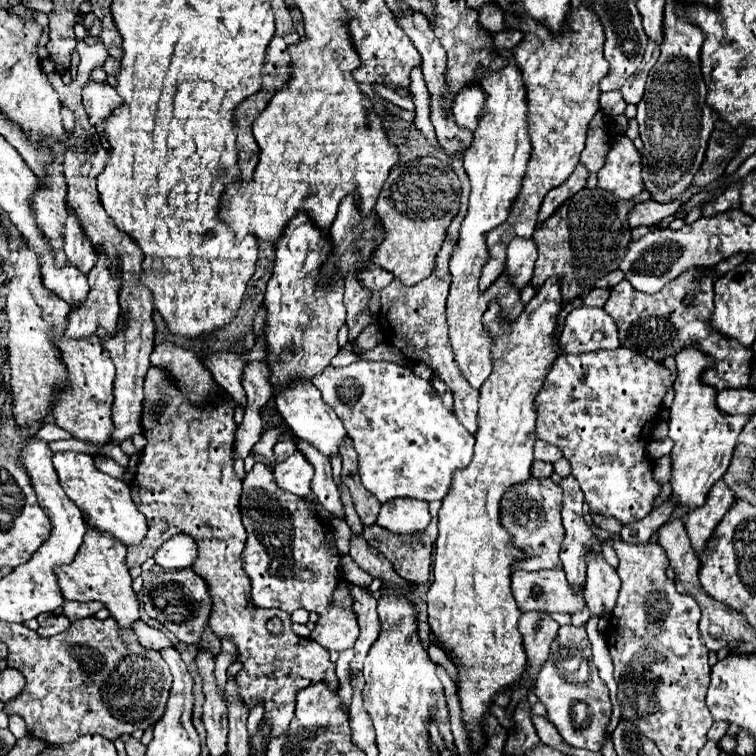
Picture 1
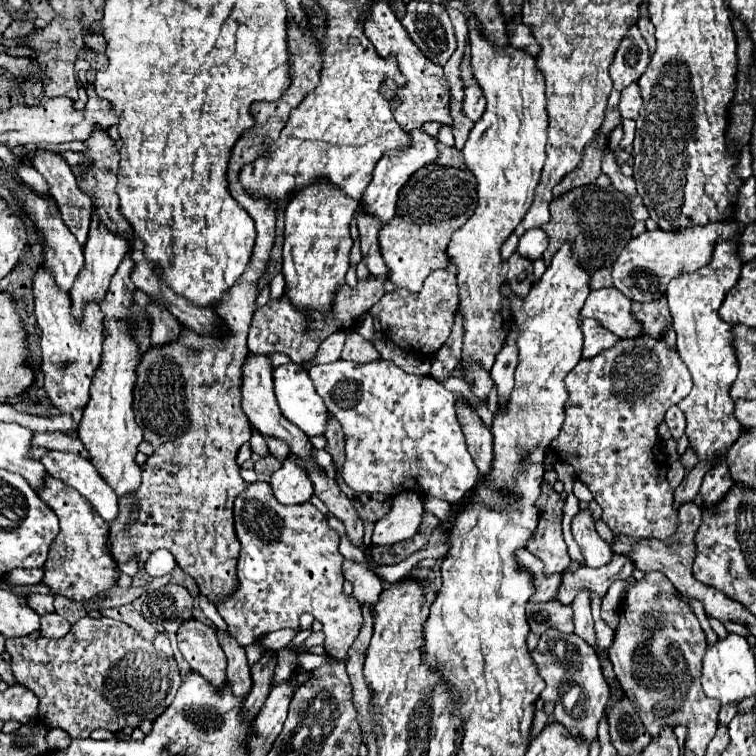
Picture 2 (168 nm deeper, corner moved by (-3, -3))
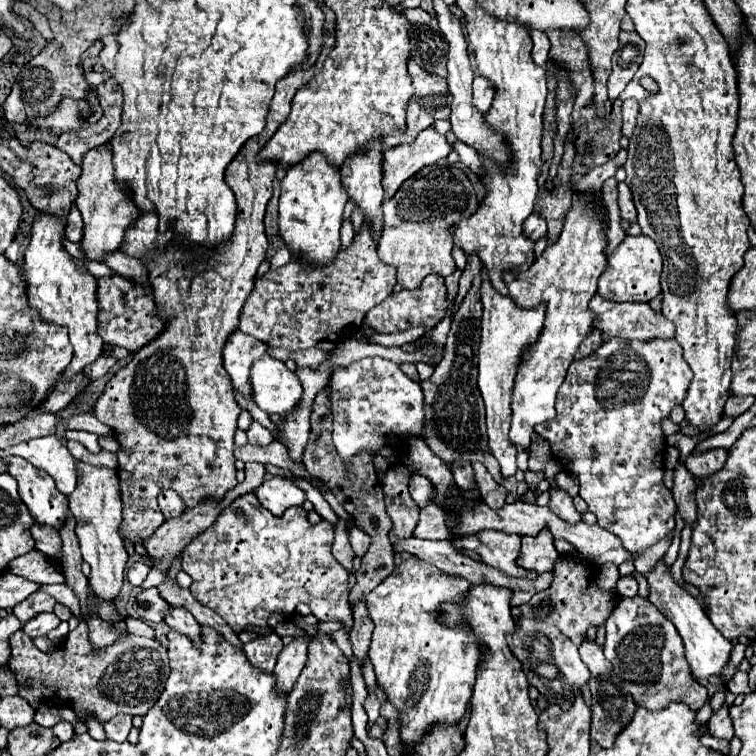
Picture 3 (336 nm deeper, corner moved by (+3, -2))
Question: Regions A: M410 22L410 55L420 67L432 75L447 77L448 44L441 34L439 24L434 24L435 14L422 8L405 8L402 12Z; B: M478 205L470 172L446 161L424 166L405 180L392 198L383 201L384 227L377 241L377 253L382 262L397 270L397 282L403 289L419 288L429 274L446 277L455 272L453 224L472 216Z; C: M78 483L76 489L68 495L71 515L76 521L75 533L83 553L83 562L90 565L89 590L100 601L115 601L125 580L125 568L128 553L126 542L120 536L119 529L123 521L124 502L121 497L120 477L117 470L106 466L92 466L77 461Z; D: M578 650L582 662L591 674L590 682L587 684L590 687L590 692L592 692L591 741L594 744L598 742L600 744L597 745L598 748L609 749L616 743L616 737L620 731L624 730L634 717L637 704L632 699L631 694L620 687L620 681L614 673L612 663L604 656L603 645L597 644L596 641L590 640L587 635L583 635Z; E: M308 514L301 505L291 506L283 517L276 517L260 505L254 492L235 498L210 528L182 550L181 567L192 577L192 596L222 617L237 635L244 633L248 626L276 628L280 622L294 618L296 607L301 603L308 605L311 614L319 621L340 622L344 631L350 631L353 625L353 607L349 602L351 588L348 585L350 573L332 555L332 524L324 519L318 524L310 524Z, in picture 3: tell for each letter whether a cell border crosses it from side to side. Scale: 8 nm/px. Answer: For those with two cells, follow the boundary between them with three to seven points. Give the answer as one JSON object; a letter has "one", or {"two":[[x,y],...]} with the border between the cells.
{"A":"one","B":"one","C":"one","D":"one","E":"one"}

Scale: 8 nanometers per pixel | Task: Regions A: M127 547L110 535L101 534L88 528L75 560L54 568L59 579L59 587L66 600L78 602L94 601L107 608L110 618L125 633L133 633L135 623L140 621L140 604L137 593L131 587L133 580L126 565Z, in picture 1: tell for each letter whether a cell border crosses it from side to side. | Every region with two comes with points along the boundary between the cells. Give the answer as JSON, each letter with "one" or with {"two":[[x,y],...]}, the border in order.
{"A":"one"}

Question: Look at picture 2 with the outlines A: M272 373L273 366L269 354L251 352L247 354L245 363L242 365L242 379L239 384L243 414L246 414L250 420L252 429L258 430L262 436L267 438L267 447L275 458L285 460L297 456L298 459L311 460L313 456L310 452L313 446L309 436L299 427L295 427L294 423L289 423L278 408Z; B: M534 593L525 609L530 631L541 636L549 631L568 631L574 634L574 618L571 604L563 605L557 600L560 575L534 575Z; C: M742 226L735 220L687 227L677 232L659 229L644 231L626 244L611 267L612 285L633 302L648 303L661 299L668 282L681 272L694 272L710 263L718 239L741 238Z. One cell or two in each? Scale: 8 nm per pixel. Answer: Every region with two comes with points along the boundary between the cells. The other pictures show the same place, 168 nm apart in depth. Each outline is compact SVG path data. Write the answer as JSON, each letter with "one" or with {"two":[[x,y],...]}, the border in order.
{"A":{"two":[[267,438],[280,438],[289,448],[292,455]]},"B":{"two":[[556,600],[542,601],[529,602]]},"C":"one"}

